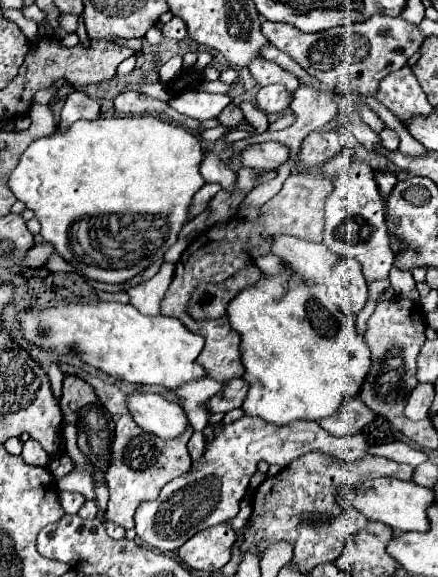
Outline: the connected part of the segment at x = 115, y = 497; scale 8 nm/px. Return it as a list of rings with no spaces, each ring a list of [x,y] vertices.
[[[121,415],[115,425],[115,437],[111,443],[111,469],[107,469],[105,479],[109,487],[109,505],[105,517],[121,525],[123,529],[133,529],[133,515],[143,501],[155,499],[165,483],[173,481],[175,477],[185,475],[191,469],[191,459],[187,453],[187,441],[193,429],[189,427],[181,437],[163,441],[151,433],[145,433],[131,415]]]

